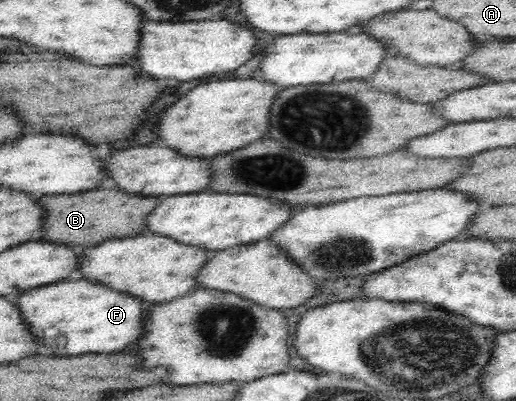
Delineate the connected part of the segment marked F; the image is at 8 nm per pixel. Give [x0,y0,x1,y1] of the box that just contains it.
[16,279,147,358]

